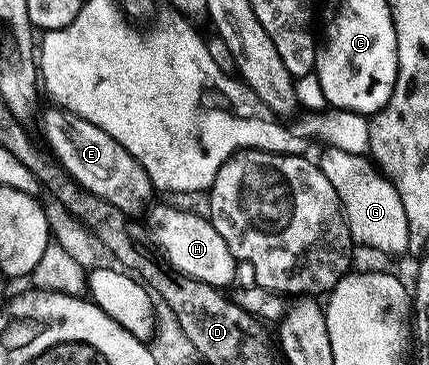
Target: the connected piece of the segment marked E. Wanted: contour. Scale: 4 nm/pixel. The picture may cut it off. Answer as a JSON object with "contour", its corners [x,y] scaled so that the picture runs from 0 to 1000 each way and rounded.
{"contour":[[[119,296],[89,321],[93,353],[103,362],[100,395],[140,438],[145,458],[163,468],[172,493],[200,512],[200,523],[219,523],[219,534],[266,556],[266,567],[289,584],[315,586],[315,573],[359,529],[350,490],[326,452],[263,375],[247,370],[238,348],[219,348],[219,337],[200,337],[200,326],[152,299]]]}

